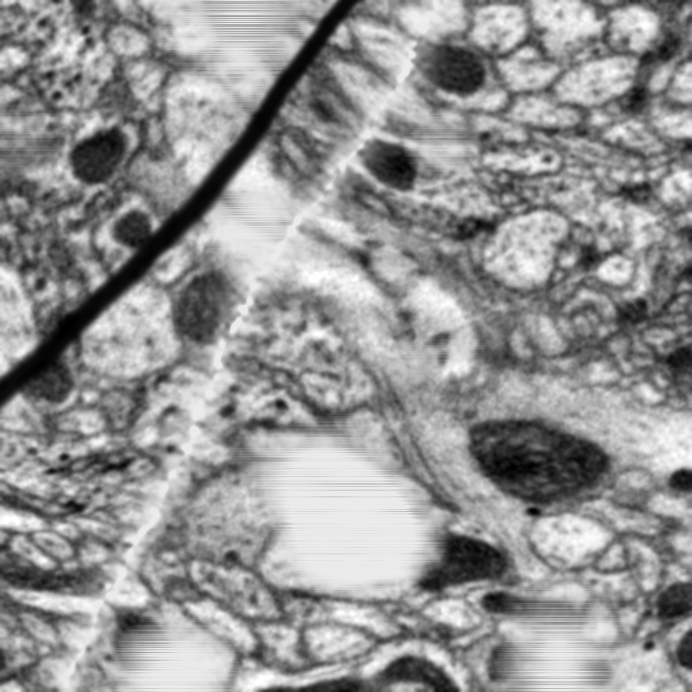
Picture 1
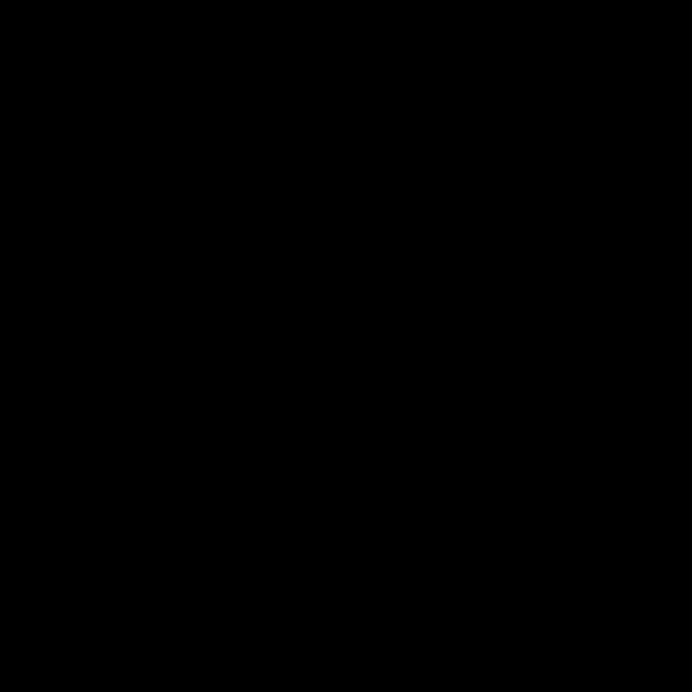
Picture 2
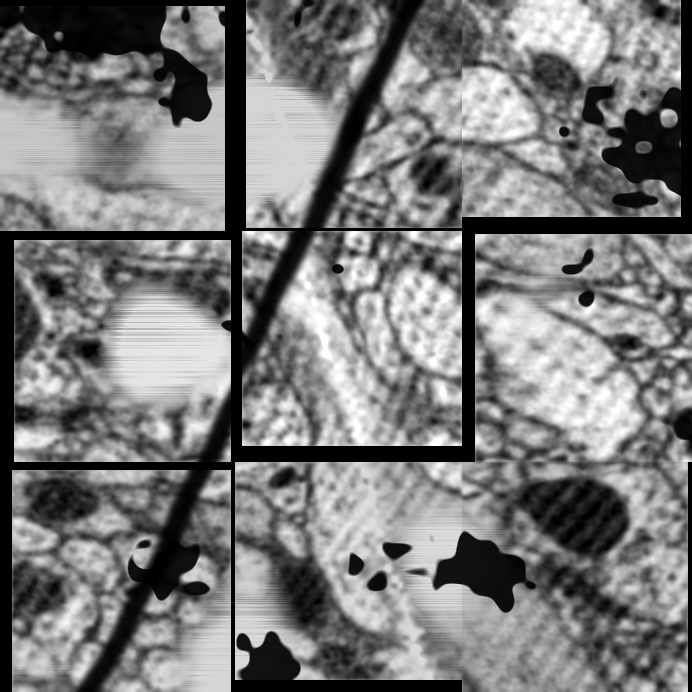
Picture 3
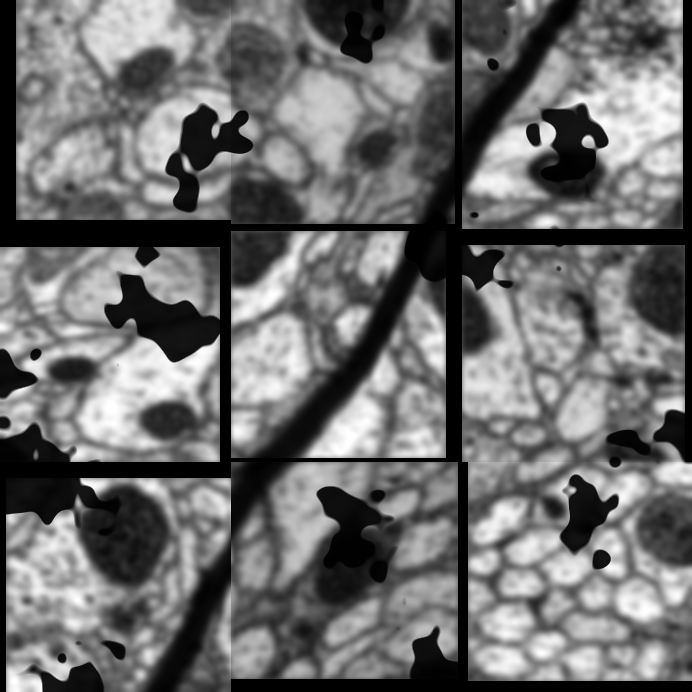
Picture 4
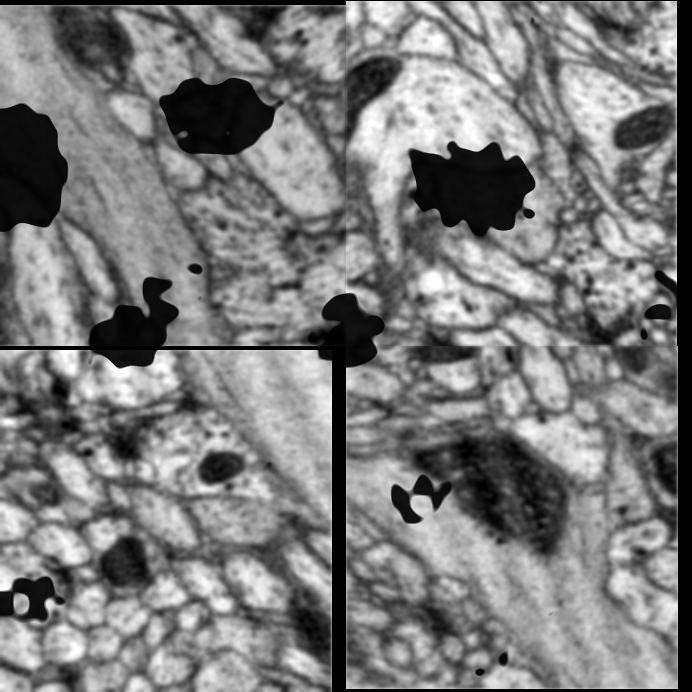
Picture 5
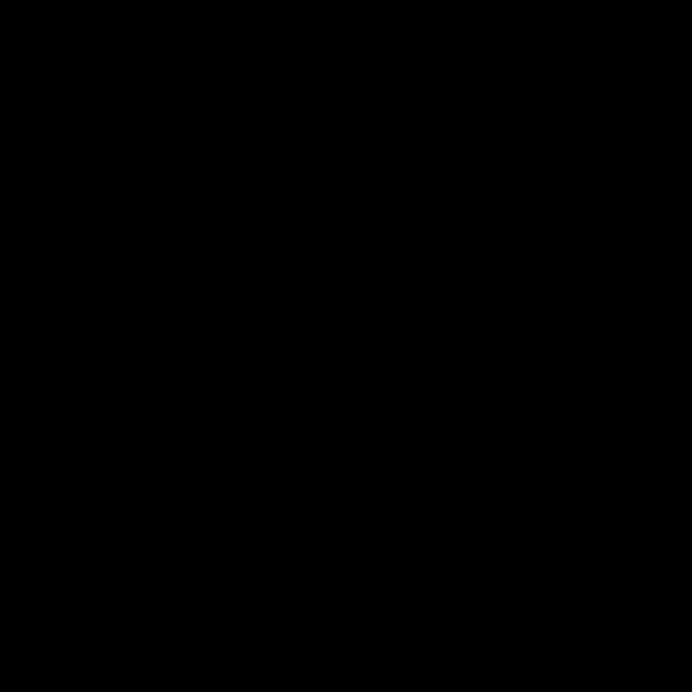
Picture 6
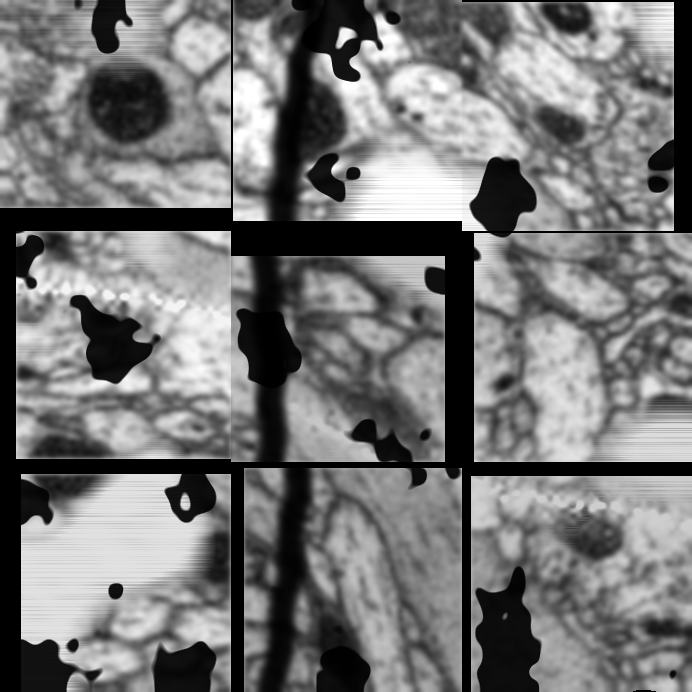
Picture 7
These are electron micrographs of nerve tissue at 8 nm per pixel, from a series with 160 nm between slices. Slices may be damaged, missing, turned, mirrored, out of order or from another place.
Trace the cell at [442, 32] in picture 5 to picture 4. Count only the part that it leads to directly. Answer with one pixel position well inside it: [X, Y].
[146, 398]

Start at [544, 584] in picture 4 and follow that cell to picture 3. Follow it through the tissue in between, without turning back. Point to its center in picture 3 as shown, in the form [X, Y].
[155, 632]

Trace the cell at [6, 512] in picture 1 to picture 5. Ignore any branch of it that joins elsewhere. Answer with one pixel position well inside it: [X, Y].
[604, 224]

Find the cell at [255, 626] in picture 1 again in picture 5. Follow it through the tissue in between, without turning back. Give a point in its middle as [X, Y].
[463, 11]

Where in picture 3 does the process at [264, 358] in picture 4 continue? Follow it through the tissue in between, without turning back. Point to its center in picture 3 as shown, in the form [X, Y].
[427, 321]

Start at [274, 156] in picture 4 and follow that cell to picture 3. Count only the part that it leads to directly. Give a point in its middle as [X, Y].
[400, 139]

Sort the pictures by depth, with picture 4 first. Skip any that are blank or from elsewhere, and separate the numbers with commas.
4, 3, 7, 5, 1

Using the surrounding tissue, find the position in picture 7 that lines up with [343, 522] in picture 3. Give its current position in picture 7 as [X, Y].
[360, 551]

